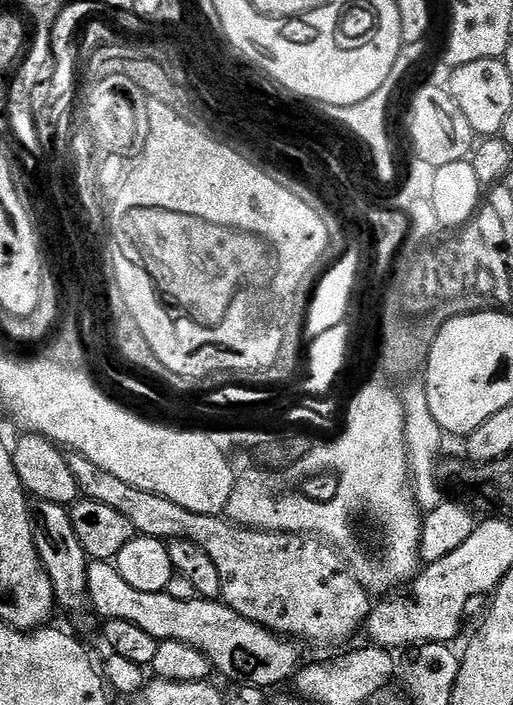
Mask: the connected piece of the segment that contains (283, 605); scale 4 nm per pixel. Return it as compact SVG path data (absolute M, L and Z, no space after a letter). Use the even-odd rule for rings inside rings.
M69 451L67 453L68 465L70 466L70 474L76 483L77 493L83 499L93 500L94 502L102 502L102 506L111 506L113 510L118 510L118 514L122 514L122 518L130 521L130 526L134 526L134 530L141 536L153 536L165 542L175 540L189 540L194 542L194 546L198 546L203 552L210 556L210 562L214 562L214 567L218 569L218 578L222 582L222 590L220 591L220 600L230 605L238 614L242 614L242 618L246 618L250 622L254 622L258 626L262 626L268 632L277 636L291 638L297 642L305 642L309 640L312 644L340 644L347 636L352 636L356 632L356 627L363 625L367 621L368 616L372 613L373 601L370 599L368 590L361 584L359 578L353 574L349 568L347 560L341 553L336 551L335 543L329 542L319 535L309 534L307 532L263 532L257 528L242 528L239 524L233 524L231 520L223 515L211 516L210 514L194 514L190 510L186 510L182 506L178 506L178 502L170 502L170 498L162 498L150 494L150 490L138 490L138 486L130 486L126 482L114 478L114 474L102 470L102 466L94 466L94 462L90 462L90 458L86 458L80 452Z

